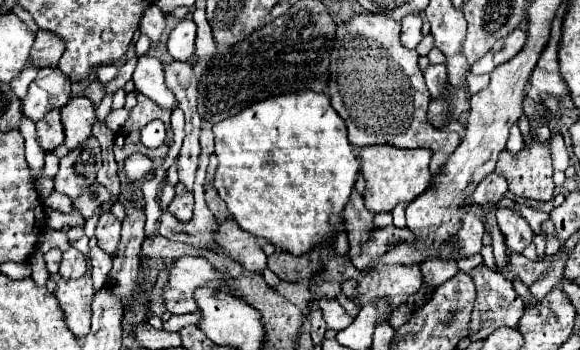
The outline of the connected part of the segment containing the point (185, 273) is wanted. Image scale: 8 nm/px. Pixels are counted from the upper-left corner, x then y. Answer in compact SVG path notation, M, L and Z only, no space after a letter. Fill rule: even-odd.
M179 257L169 265L163 303L173 315L199 313L193 291L197 287L217 287L229 291L229 283L223 279L225 277L215 273L215 269L203 257Z

